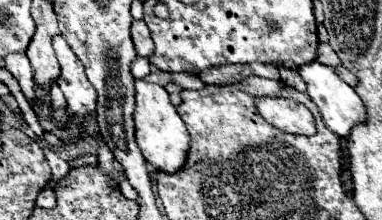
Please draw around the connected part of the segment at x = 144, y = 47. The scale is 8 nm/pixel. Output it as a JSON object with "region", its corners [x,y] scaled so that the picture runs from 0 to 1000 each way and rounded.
{"region":[[[346,95],[340,150],[346,150],[346,186],[351,186],[351,214],[356,214],[361,250],[372,250],[372,259],[398,250],[403,205],[398,205],[398,168],[393,168],[387,114],[377,95]]]}

